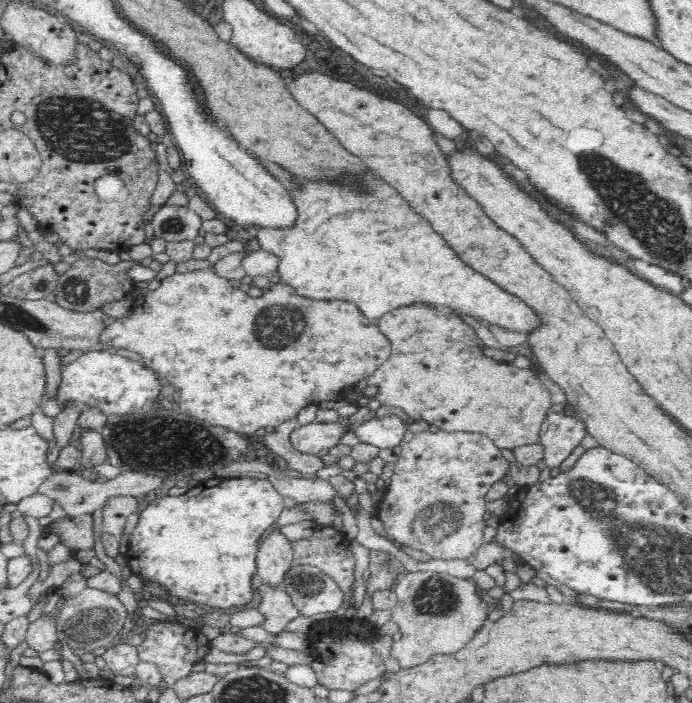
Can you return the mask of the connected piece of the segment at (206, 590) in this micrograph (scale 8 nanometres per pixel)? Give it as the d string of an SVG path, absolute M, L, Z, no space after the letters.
M250 475L235 478L213 477L192 486L180 495L158 494L143 500L138 522L132 530L128 550L124 556L127 564L138 576L147 576L163 585L171 594L194 604L206 603L218 610L242 607L252 597L251 575L255 572L254 552L258 538L275 524L283 510L283 496L264 476Z

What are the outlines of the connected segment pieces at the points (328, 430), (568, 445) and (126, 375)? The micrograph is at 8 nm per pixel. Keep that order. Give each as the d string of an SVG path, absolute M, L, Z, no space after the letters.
M337 418L336 420L330 420L330 422L310 422L296 427L291 432L291 441L302 453L317 456L320 452L324 452L340 443L340 439L346 432L348 432L348 426L342 424L342 422L338 422Z
M550 410L538 426L536 442L540 445L544 463L553 471L588 435L587 426L579 415L570 416L563 412Z
M88 352L78 356L72 364L61 369L62 383L58 398L76 399L80 405L83 402L97 406L105 414L136 412L157 400L162 384L156 380L156 375L148 370L142 362L133 362L115 352Z

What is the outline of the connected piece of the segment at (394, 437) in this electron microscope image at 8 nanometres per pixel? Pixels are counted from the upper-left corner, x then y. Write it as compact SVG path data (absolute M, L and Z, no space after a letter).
M390 415L359 422L353 430L362 442L374 444L379 449L393 448L401 444L407 425L400 417Z

